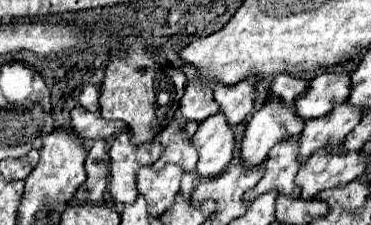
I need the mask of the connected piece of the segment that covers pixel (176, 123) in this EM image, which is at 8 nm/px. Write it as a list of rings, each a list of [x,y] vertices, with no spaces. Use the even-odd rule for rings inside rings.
[[[173,118],[157,136],[157,140],[165,146],[165,152],[161,154],[161,158],[155,162],[157,168],[175,162],[183,166],[183,172],[191,172],[195,170],[197,164],[197,150],[191,144],[191,140],[185,138],[185,120],[183,118]]]

